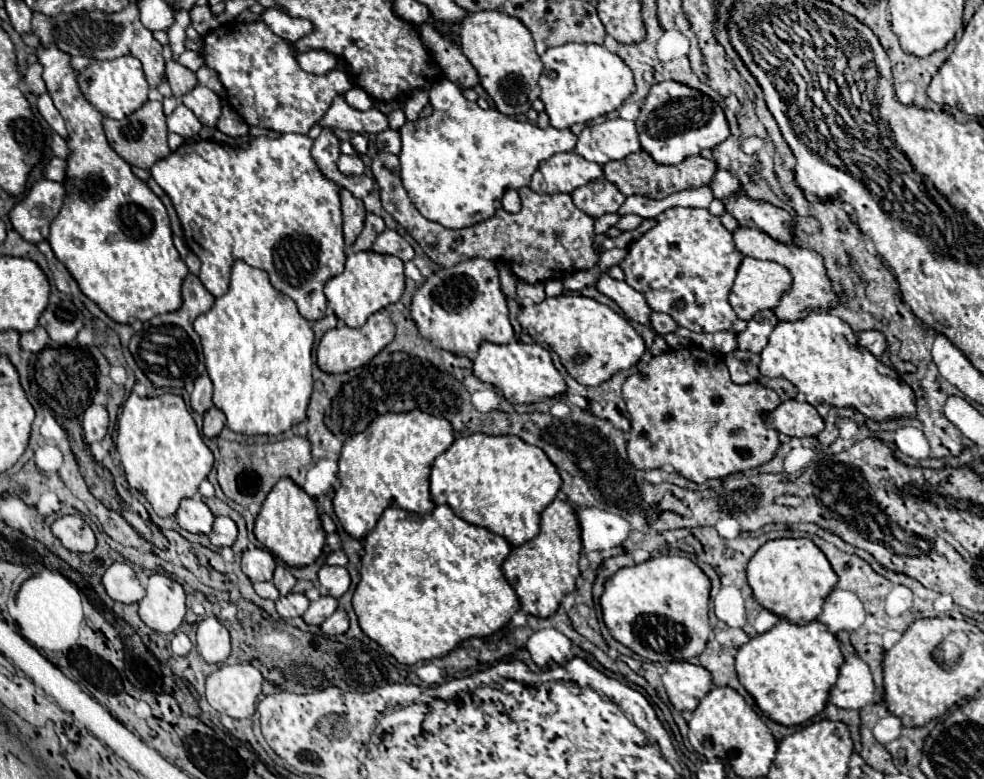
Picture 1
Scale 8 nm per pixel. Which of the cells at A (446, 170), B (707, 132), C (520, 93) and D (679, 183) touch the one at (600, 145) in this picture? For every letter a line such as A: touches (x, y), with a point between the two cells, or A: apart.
A: touches (576, 141)
B: touches (638, 134)
C: apart
D: touches (621, 158)

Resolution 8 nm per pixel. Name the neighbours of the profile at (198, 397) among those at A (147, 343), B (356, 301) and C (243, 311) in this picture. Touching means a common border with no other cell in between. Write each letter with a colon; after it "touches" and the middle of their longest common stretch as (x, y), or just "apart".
A: touches (197, 377)
B: apart
C: touches (212, 387)

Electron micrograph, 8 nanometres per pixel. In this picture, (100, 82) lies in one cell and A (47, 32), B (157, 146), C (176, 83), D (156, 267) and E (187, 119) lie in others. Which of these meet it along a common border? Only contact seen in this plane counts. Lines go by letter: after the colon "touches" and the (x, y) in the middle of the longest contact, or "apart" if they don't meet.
A: touches (131, 56)
B: touches (126, 116)
C: apart
D: touches (85, 98)
E: apart

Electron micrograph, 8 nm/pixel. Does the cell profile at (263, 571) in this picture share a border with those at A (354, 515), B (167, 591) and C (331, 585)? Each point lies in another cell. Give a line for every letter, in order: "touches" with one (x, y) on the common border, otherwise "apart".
A: apart
B: apart
C: apart

